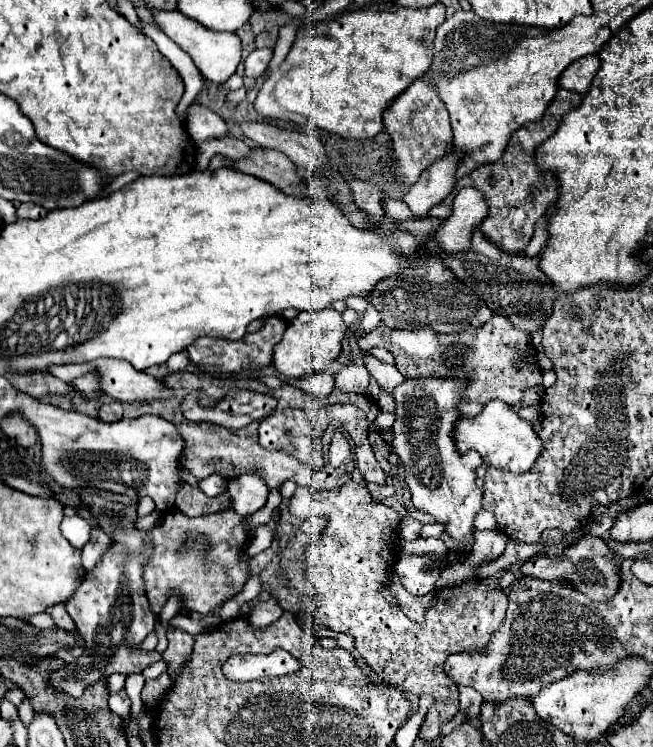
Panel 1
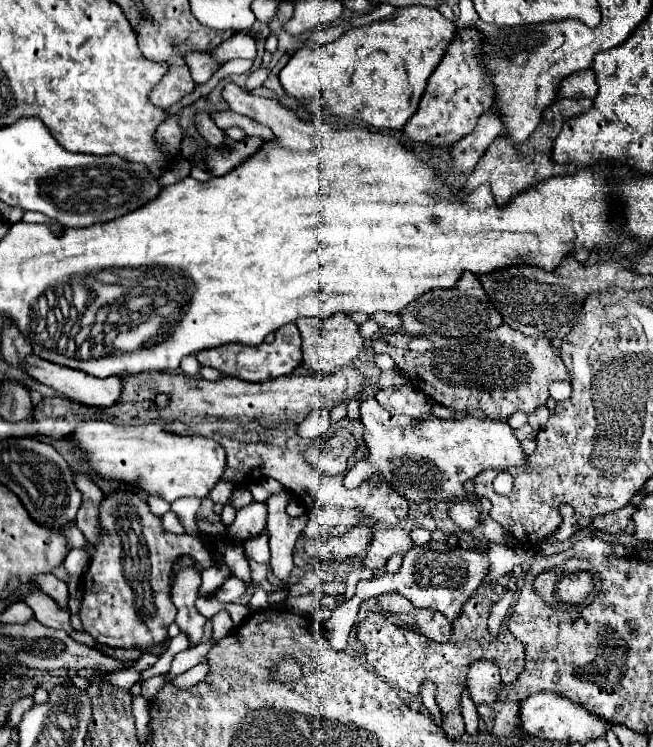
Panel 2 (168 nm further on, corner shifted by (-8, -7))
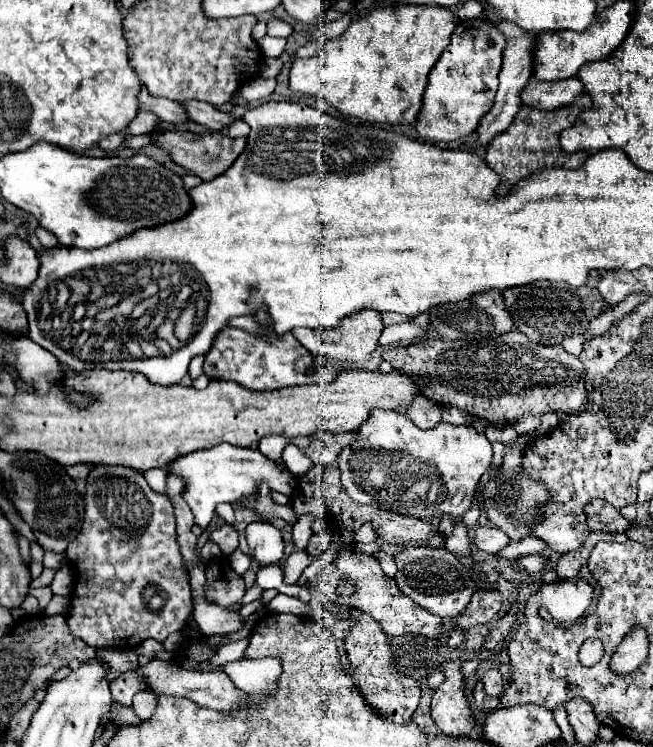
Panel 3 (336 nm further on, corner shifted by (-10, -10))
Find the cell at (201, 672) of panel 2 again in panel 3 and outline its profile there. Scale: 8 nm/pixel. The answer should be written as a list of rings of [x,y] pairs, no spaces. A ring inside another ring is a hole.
[[[250,637],[221,647],[210,660],[212,667],[222,666],[227,662],[232,662],[243,657],[249,644]]]

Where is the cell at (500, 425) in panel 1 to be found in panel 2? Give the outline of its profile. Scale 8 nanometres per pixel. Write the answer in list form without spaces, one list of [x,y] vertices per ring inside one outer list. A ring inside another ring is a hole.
[[[374,398],[362,402],[360,414],[366,426],[364,442],[370,456],[356,462],[346,472],[346,488],[356,488],[360,482],[378,474],[386,478],[392,488],[396,488],[396,492],[406,496],[410,502],[420,502],[428,498],[450,500],[452,492],[466,492],[462,484],[482,470],[506,470],[510,466],[528,464],[522,442],[516,438],[512,426],[506,420],[480,420],[474,416],[464,416],[460,420],[428,418],[416,422],[408,416],[388,414]]]

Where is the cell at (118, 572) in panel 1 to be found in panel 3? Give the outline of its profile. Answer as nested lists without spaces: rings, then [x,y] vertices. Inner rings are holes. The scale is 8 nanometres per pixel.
[[[92,465],[90,467],[88,479],[86,479],[86,517],[84,517],[84,523],[82,523],[82,529],[80,529],[78,537],[66,549],[66,557],[76,571],[76,585],[74,585],[74,591],[72,591],[72,609],[68,613],[68,627],[70,627],[70,633],[76,639],[82,639],[86,645],[90,645],[94,649],[102,649],[102,647],[134,649],[136,645],[140,645],[146,639],[156,639],[156,641],[162,643],[170,633],[184,629],[184,623],[186,623],[188,615],[192,613],[192,591],[190,591],[190,583],[188,583],[190,577],[188,577],[188,571],[184,567],[182,553],[180,553],[180,547],[178,547],[178,541],[176,541],[172,503],[166,495],[156,493],[146,483],[142,471],[134,471],[134,469],[122,467],[122,465]]]

